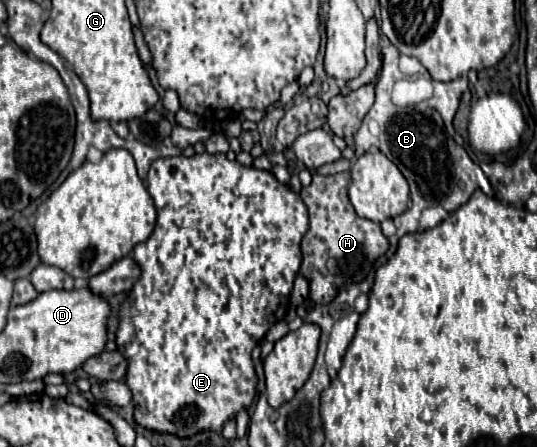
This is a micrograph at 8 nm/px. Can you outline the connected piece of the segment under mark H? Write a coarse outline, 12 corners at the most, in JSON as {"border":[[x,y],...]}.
{"border":[[347,171],[301,189],[299,273],[315,304],[363,281],[389,247],[355,213]]}

